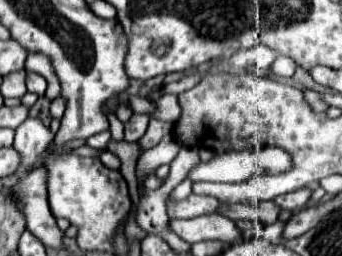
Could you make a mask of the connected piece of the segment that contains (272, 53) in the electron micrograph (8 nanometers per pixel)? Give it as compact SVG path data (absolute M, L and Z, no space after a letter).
M255 45L253 49L247 49L247 51L241 51L237 55L231 57L231 65L235 69L251 69L251 67L257 67L257 69L269 69L273 65L273 61L279 57L279 53L267 45Z

